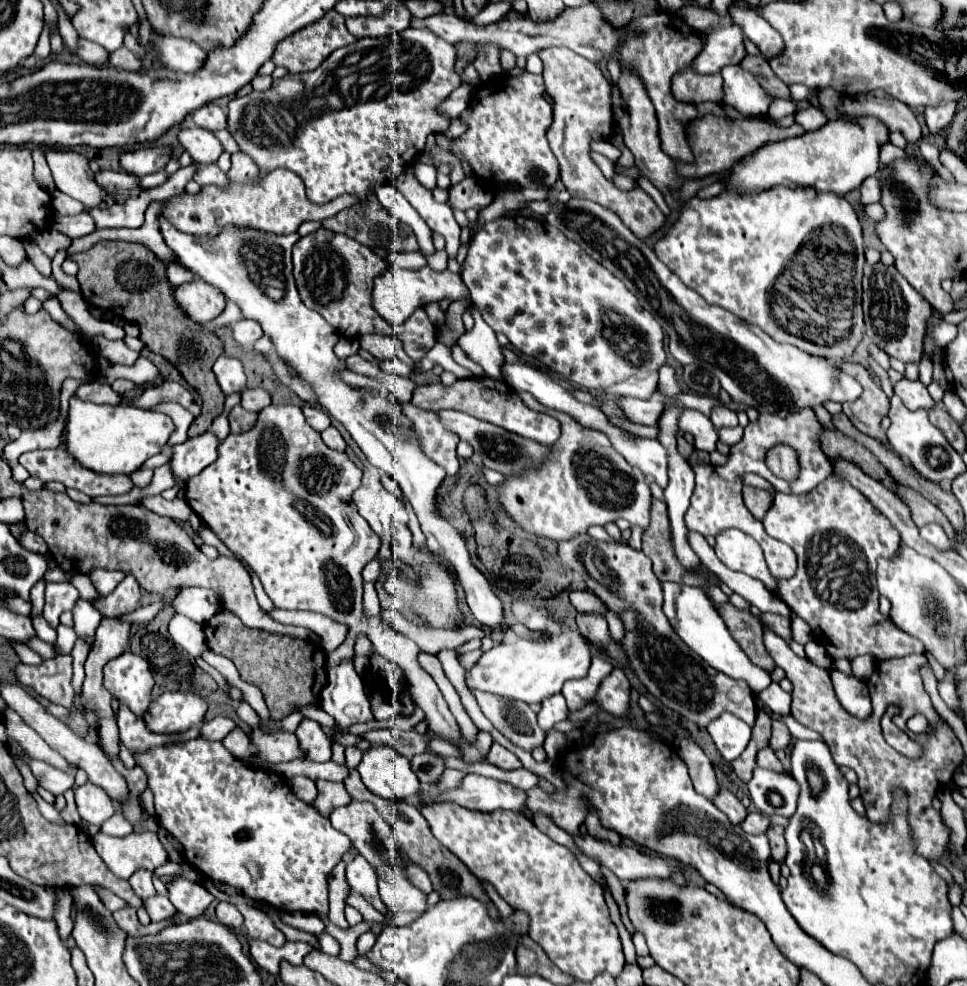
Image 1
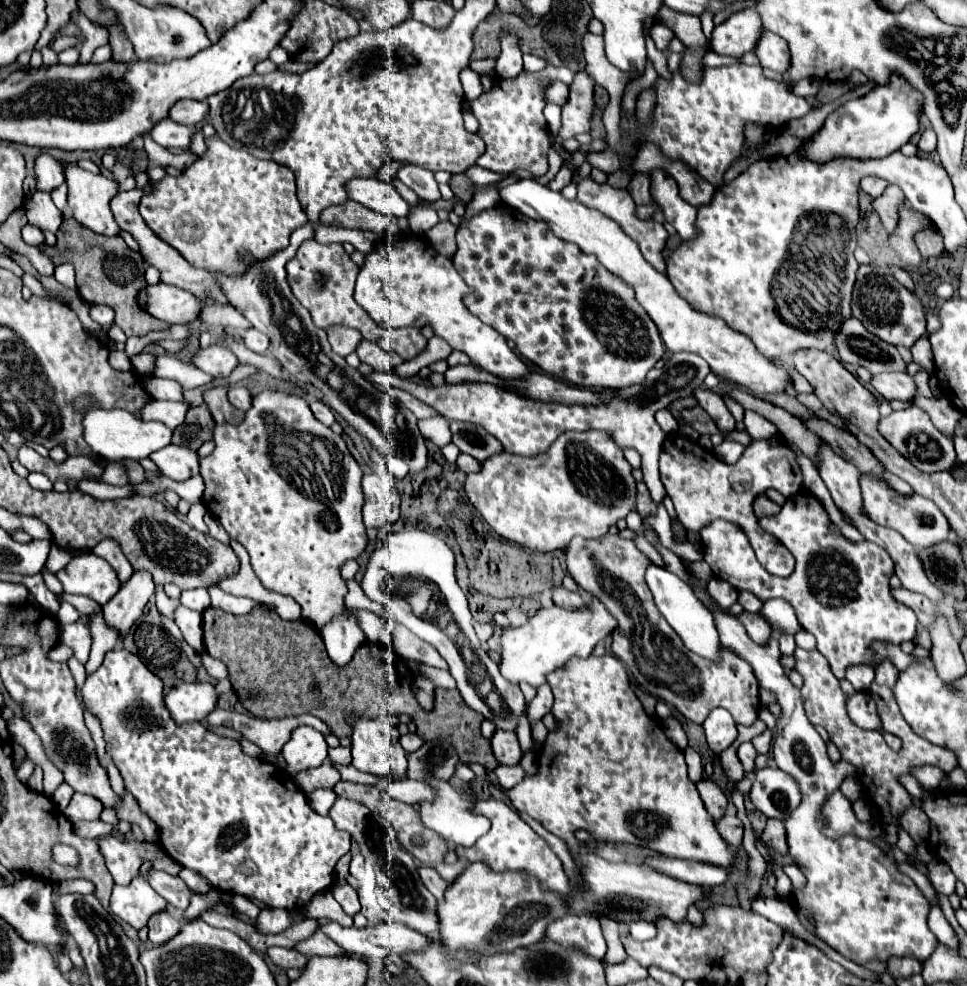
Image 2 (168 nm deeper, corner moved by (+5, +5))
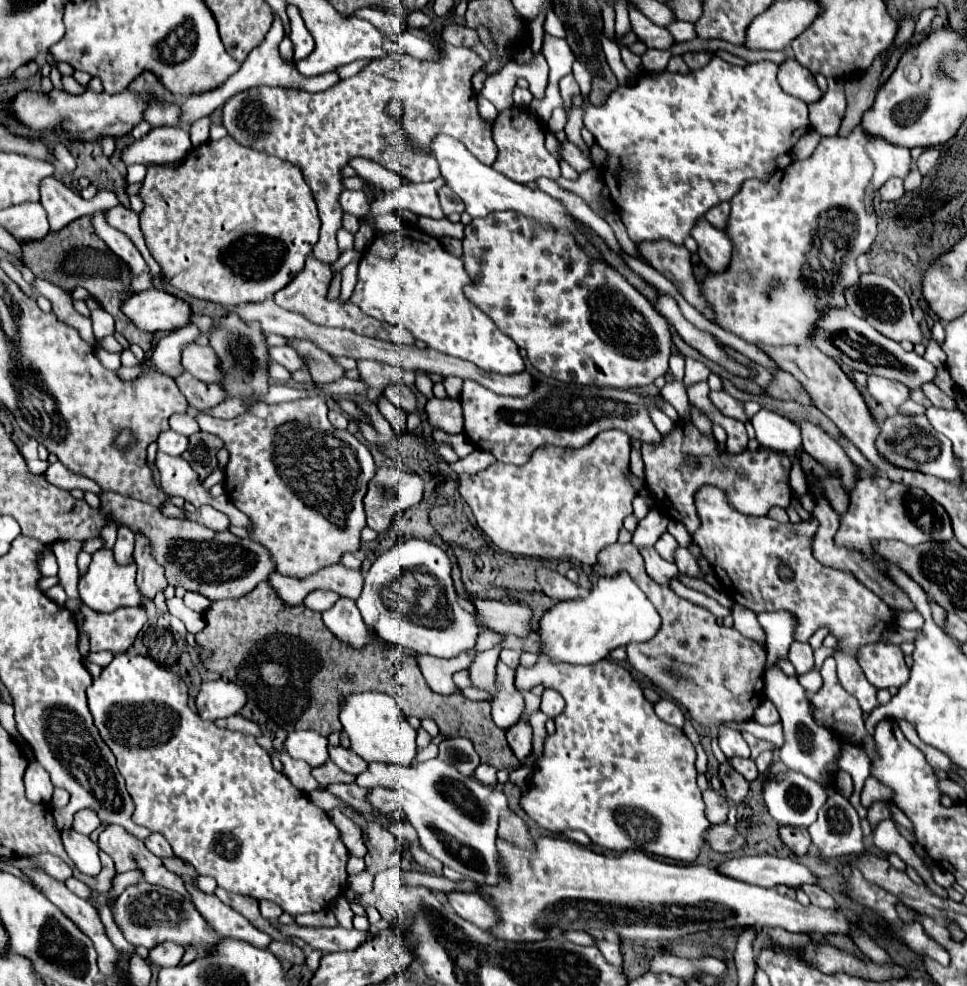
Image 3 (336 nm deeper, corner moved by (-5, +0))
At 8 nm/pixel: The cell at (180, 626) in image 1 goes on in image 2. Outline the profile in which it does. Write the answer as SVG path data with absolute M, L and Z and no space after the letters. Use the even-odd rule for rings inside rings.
M158 587L158 589L156 589L156 605L158 605L158 609L160 609L164 615L172 617L172 613L174 613L174 609L180 605L180 601L170 599L170 597L164 593L164 589Z

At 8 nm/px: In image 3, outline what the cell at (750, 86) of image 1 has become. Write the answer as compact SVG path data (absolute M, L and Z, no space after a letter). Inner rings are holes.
M714 56L704 68L700 70L694 70L690 74L672 74L672 72L662 72L660 76L652 78L650 74L640 74L634 84L628 84L628 86L620 86L616 88L610 98L606 100L604 106L588 106L586 108L586 116L584 116L584 126L594 134L596 142L610 154L610 160L608 160L608 166L606 166L606 172L602 174L604 176L604 182L606 186L610 188L610 196L612 200L624 210L622 214L622 222L624 226L628 228L628 234L634 242L642 242L642 240L656 240L656 238L668 238L672 240L674 244L682 244L684 238L690 234L690 228L692 224L704 216L704 212L710 208L710 206L716 206L720 202L728 202L734 194L740 192L744 180L748 178L766 178L770 176L770 172L776 170L776 166L772 164L772 156L778 156L778 154L784 154L788 150L792 150L792 146L798 142L800 136L804 136L808 130L810 130L810 120L808 120L808 106L802 104L802 100L786 94L778 80L776 80L776 70L778 70L778 64L770 62L770 60L762 60L762 62L754 62L754 64L748 64L748 66L734 66L734 64L728 64L724 62L722 58Z

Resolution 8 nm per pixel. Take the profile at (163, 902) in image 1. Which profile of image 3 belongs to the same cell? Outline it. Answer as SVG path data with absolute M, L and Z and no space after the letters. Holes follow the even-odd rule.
M160 942L150 950L150 960L158 966L178 966L184 956L180 944L174 942Z

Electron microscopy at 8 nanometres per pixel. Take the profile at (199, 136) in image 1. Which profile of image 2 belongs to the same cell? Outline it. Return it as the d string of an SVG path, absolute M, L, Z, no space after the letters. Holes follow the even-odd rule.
M162 119L152 127L150 137L166 149L184 149L184 147L190 147L192 133L194 129L190 127L174 123L172 119Z

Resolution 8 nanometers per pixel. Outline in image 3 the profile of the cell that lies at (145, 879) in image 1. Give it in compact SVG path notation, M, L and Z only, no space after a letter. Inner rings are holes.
M144 880L138 882L136 886L126 888L118 896L118 900L114 904L114 920L120 924L126 940L130 940L130 944L134 948L138 948L138 946L154 948L154 944L158 944L162 940L178 942L182 946L202 942L202 948L210 948L220 940L220 936L208 926L208 922L200 916L200 912L194 908L194 904L190 900L186 900L184 896L178 896L172 890L148 884Z

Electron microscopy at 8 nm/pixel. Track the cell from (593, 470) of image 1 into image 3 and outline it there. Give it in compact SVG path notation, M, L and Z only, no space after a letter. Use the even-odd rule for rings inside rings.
M606 430L602 434L598 434L588 446L584 448L556 448L556 446L546 446L540 448L540 452L534 452L532 460L526 462L524 466L514 466L514 464L504 464L504 462L494 462L492 466L488 466L486 470L468 476L468 474L460 474L460 494L462 498L468 502L478 528L504 552L510 554L520 554L520 556L532 556L532 558L576 558L586 566L592 566L598 552L604 550L606 546L614 544L618 538L618 532L622 528L622 522L626 516L632 514L632 500L636 498L636 488L630 484L628 474L630 472L630 436L622 430Z

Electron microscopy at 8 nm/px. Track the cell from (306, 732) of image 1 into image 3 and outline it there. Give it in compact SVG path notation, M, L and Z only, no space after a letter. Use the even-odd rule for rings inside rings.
M312 730L290 732L284 746L292 758L304 760L312 768L318 768L328 760L328 740Z

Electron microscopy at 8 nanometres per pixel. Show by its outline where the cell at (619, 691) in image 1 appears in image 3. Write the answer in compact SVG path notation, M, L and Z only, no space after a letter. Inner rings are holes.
M540 660L530 666L530 668L524 668L520 666L516 670L516 686L523 690L530 691L533 687L542 684L544 688L552 688L552 690L558 690L562 694L562 698L566 700L566 712L562 712L554 722L556 722L556 732L552 736L546 738L544 742L544 756L542 760L538 762L534 774L532 774L532 780L530 780L530 788L528 792L520 798L520 808L544 830L552 832L552 834L558 834L558 832L564 832L564 830L582 830L590 836L590 840L600 846L600 848L606 848L606 850L614 850L614 852L624 852L624 850L644 850L644 852L650 852L650 854L656 854L656 856L666 856L666 858L672 858L672 860L682 860L682 862L694 862L700 854L700 850L706 846L706 834L710 830L710 822L704 814L704 800L700 796L700 788L696 786L696 752L694 752L694 746L692 742L686 738L686 734L676 728L676 726L670 726L666 722L662 722L656 712L654 712L654 706L644 698L642 694L642 688L638 686L638 682L634 680L634 676L610 662L610 660L600 660L598 664L550 664L548 660Z

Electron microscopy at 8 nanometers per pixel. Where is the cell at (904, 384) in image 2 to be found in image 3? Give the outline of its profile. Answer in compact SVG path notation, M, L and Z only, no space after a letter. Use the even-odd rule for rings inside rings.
M868 376L868 392L880 404L890 404L894 408L902 406L910 398L910 390L902 382L888 380L882 376Z

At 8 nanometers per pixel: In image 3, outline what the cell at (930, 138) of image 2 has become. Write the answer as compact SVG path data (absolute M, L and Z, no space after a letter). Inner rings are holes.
M926 148L926 150L920 154L920 158L916 160L920 174L922 174L922 176L928 174L930 168L938 162L938 158L940 158L940 150L938 150L938 148Z

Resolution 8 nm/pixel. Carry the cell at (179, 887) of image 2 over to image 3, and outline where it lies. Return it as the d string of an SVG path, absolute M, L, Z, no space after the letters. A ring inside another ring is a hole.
M112 824L104 832L100 832L98 848L112 856L118 872L126 872L126 870L138 868L138 870L142 870L146 882L170 888L170 890L178 892L180 896L192 900L190 892L186 890L186 886L182 882L182 878L178 874L174 874L174 872L168 872L162 866L162 860L158 856L154 856L144 846L142 840L138 840L132 834L128 834L122 826L114 826Z

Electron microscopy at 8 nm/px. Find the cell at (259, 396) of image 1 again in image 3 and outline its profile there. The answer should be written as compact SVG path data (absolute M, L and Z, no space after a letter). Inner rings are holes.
M228 398L228 400L224 400L222 404L218 404L218 408L214 408L214 410L206 410L206 412L210 412L212 416L218 416L218 418L228 420L228 418L234 418L234 416L244 414L244 412L246 412L246 404L242 404L240 398L236 398L236 400Z

